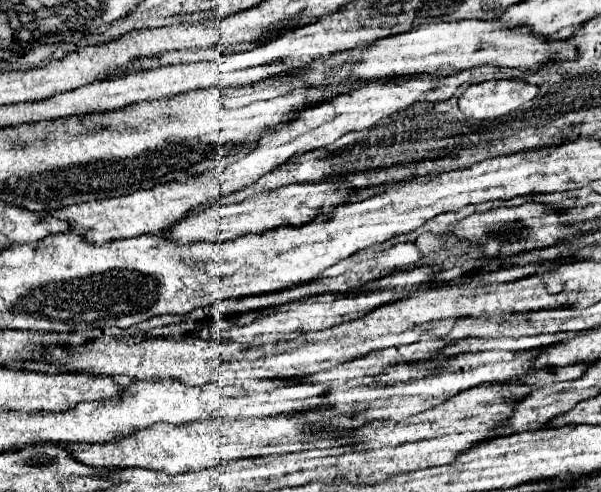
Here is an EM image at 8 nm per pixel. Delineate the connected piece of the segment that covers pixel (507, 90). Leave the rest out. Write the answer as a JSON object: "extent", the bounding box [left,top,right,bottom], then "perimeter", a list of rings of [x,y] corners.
{"extent":[436,79,540,121],"perimeter":[[[521,79],[490,80],[479,82],[478,85],[470,84],[470,80],[468,82],[469,84],[466,83],[458,87],[450,99],[436,102],[437,113],[448,113],[448,111],[452,111],[452,107],[456,107],[456,111],[468,115],[472,119],[478,119],[478,121],[496,119],[500,115],[508,115],[514,109],[519,109],[522,105],[534,99],[540,91],[538,85],[524,82]]]}

